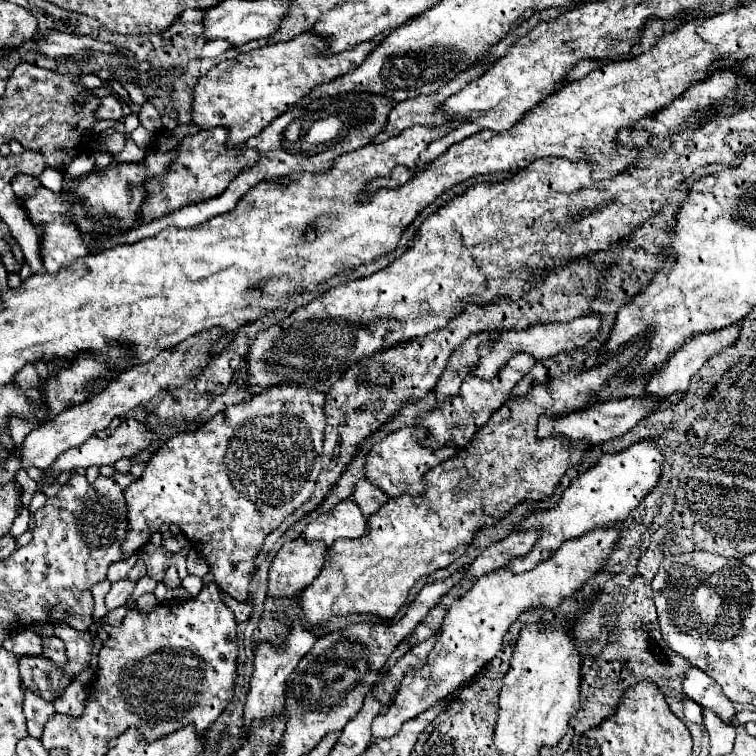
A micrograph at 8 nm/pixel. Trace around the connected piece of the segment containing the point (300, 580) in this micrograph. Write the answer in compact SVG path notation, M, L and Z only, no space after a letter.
M303 539L285 543L273 557L269 569L269 595L295 597L297 591L307 587L319 575L325 551L327 547L323 547L323 543L303 543Z

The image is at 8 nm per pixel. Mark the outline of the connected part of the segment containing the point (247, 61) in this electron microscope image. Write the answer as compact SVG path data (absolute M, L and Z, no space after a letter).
M389 31L339 55L329 55L327 45L317 35L303 33L291 41L265 45L261 49L241 53L237 59L223 61L197 81L193 91L191 121L201 131L225 127L227 147L239 147L247 137L261 133L275 117L299 103L307 91L359 67L367 53L371 53L387 33Z

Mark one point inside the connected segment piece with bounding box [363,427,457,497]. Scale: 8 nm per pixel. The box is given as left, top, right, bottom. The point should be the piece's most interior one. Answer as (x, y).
(397, 464)

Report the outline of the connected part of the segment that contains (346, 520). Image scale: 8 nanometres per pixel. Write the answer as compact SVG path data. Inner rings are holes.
M345 499L331 511L311 519L301 537L305 541L323 541L327 547L331 547L337 539L359 539L365 535L365 523L367 519L359 507L355 507L351 499Z

